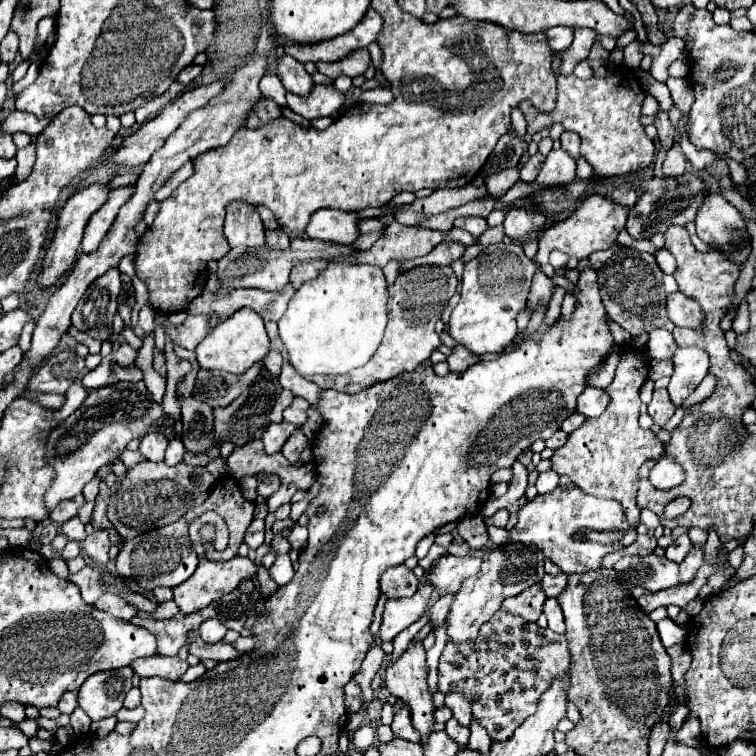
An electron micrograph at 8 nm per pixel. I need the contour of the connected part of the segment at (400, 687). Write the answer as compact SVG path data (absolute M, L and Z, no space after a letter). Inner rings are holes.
M416 640L410 642L410 646L402 652L398 660L388 660L386 672L384 672L384 686L388 688L388 692L400 700L406 700L406 704L410 706L414 728L418 728L418 732L422 734L422 744L426 742L426 736L430 736L432 732L430 726L434 724L434 716L432 716L434 704L432 704L432 694L428 692L426 676L428 676L428 666L426 666L426 656L424 656L424 646L422 642L416 642Z

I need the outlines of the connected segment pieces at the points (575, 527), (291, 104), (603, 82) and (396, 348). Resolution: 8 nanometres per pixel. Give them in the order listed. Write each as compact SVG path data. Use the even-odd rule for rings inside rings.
M574 484L556 488L546 496L536 496L518 512L518 524L510 530L512 538L536 546L546 558L552 558L566 574L582 574L600 568L600 560L608 552L622 550L636 540L636 528L632 528L622 512L622 506L614 500L596 498Z
M314 84L312 92L308 96L296 96L288 92L288 108L292 108L296 114L304 116L306 120L332 116L336 114L344 104L344 94L336 90L336 86L324 86Z
M560 54L554 56L554 74L558 78L558 100L556 108L548 114L526 110L524 116L528 120L528 134L536 134L542 128L550 128L552 124L562 124L564 130L576 132L582 138L580 154L586 162L592 164L596 176L616 176L642 170L654 160L654 142L646 136L644 126L640 124L640 108L646 98L644 90L638 84L638 78L632 72L610 74L608 78L588 78L580 80L574 74L560 74Z
M416 266L406 270L396 278L394 284L388 286L388 326L384 332L384 340L370 362L354 372L342 376L312 376L320 390L342 390L346 394L356 394L360 390L370 388L372 384L390 380L402 372L414 370L422 360L428 360L430 354L440 346L440 338L436 334L436 322L442 316L444 306L456 294L458 280L450 266Z

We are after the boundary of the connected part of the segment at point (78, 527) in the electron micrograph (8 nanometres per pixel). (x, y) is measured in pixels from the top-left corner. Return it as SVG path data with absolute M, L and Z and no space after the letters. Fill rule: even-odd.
M74 516L70 518L68 522L64 522L60 526L60 532L68 538L68 540L76 540L76 542L82 542L86 538L86 532L84 532L84 524Z

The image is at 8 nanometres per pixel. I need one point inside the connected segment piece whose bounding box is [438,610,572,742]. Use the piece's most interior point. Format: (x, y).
(501, 673)

